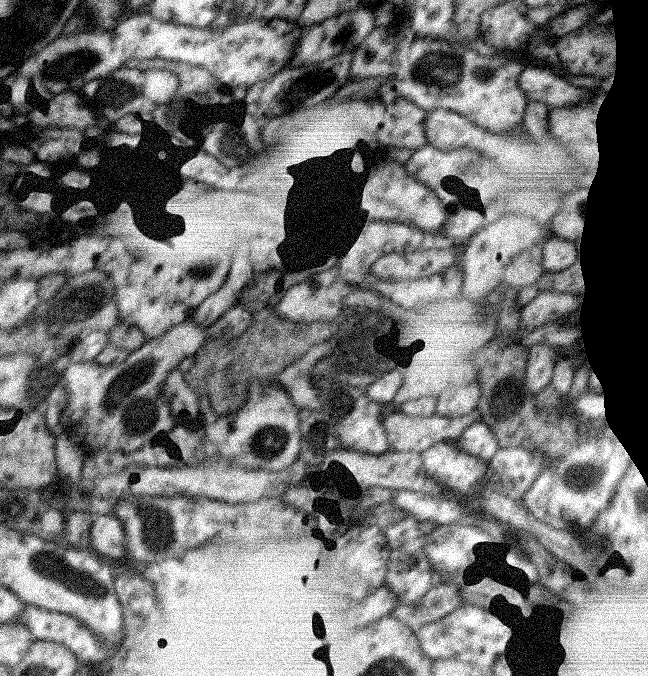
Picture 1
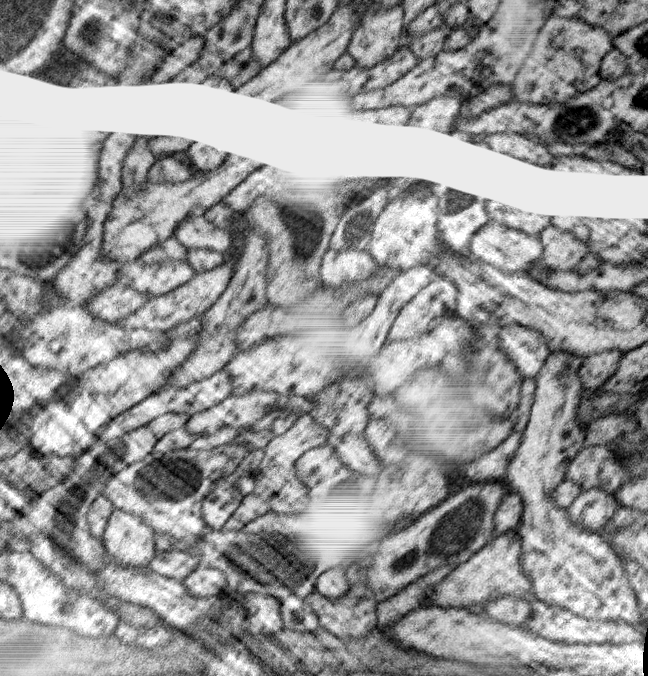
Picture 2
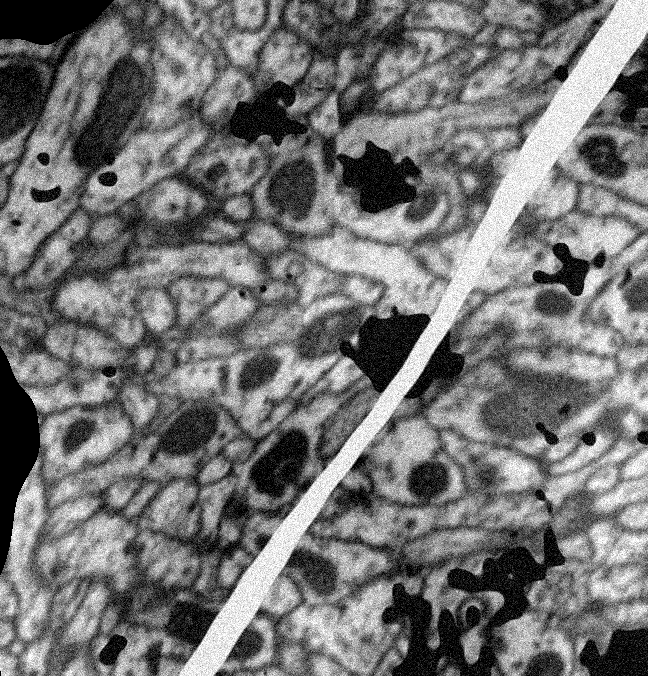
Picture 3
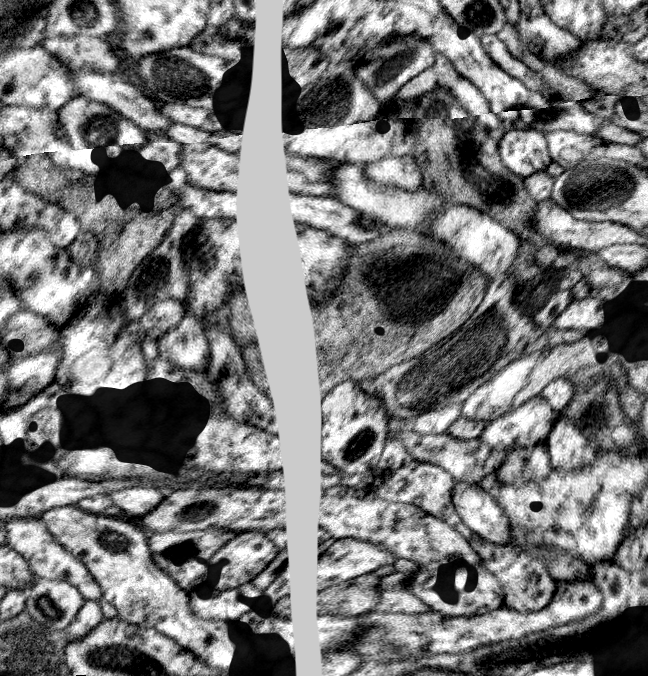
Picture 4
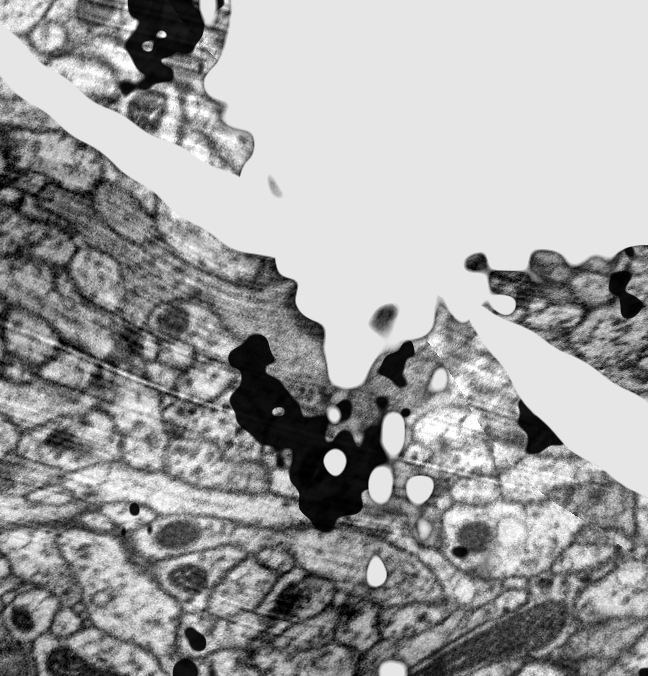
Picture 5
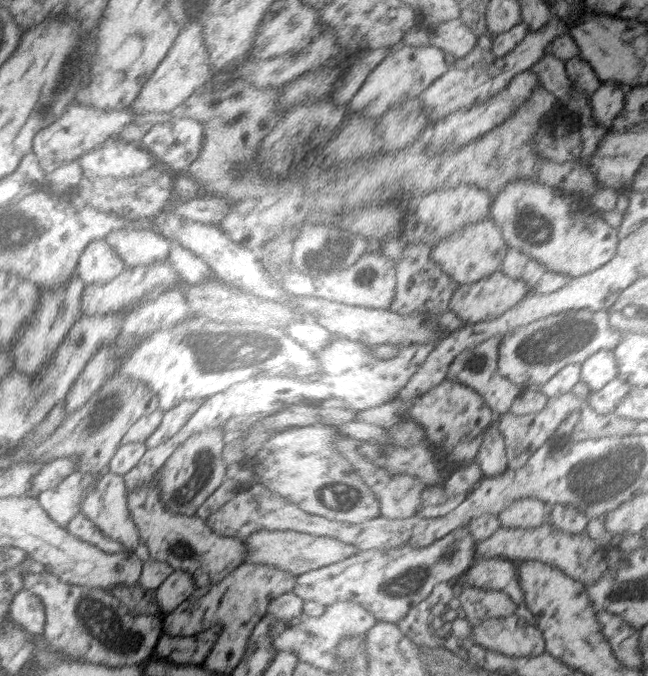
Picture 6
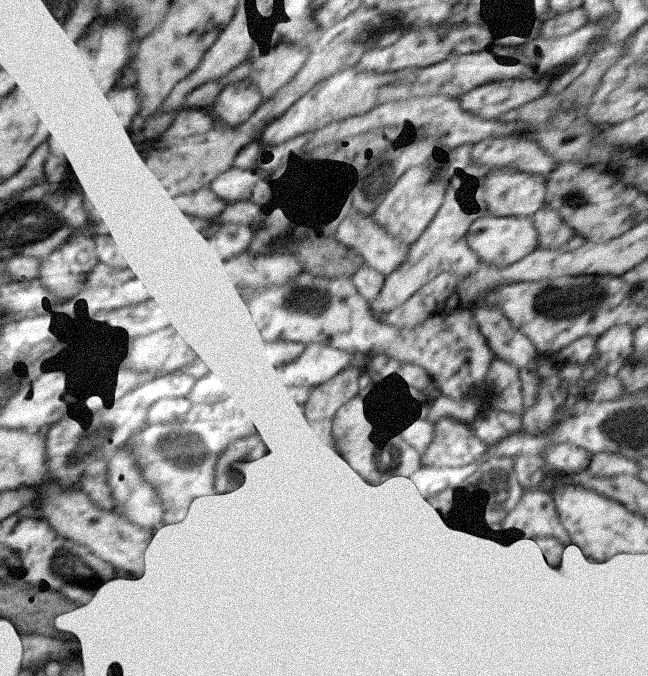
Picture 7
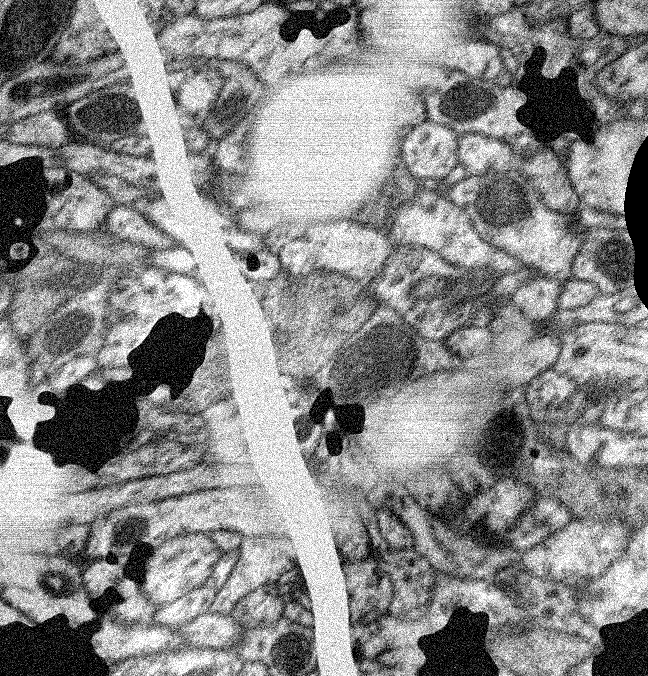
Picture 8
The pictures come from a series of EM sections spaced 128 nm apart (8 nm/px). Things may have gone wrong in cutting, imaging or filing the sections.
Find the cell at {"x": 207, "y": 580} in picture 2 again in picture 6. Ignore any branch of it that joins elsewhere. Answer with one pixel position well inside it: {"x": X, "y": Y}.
{"x": 178, "y": 587}

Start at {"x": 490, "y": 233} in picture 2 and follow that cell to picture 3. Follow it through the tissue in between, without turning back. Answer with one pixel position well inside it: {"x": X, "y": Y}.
{"x": 583, "y": 239}

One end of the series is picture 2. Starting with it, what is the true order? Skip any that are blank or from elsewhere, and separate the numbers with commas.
2, 7, 6, 3, 1, 8, 4, 5

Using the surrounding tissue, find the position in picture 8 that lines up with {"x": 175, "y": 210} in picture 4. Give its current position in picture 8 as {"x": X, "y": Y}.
{"x": 109, "y": 262}

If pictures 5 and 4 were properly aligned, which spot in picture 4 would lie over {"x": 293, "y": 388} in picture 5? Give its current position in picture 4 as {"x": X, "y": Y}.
{"x": 345, "y": 366}

